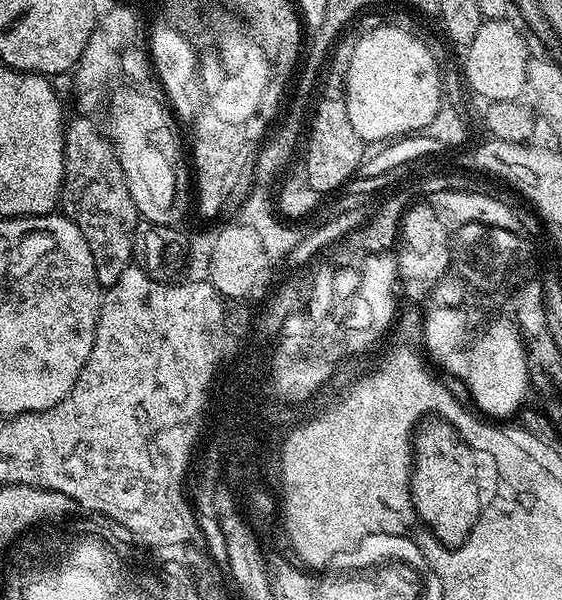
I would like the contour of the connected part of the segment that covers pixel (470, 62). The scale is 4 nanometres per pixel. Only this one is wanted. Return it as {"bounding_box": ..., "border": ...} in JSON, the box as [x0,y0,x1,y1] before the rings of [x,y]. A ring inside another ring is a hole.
{"bounding_box":[464,19,530,103],"border":[[[490,19],[481,23],[478,33],[474,33],[474,41],[470,41],[466,49],[465,55],[468,56],[464,59],[464,75],[469,85],[481,95],[481,100],[498,103],[507,99],[516,101],[521,98],[520,94],[525,94],[530,52],[520,36],[521,28],[514,24],[507,19]]]}

